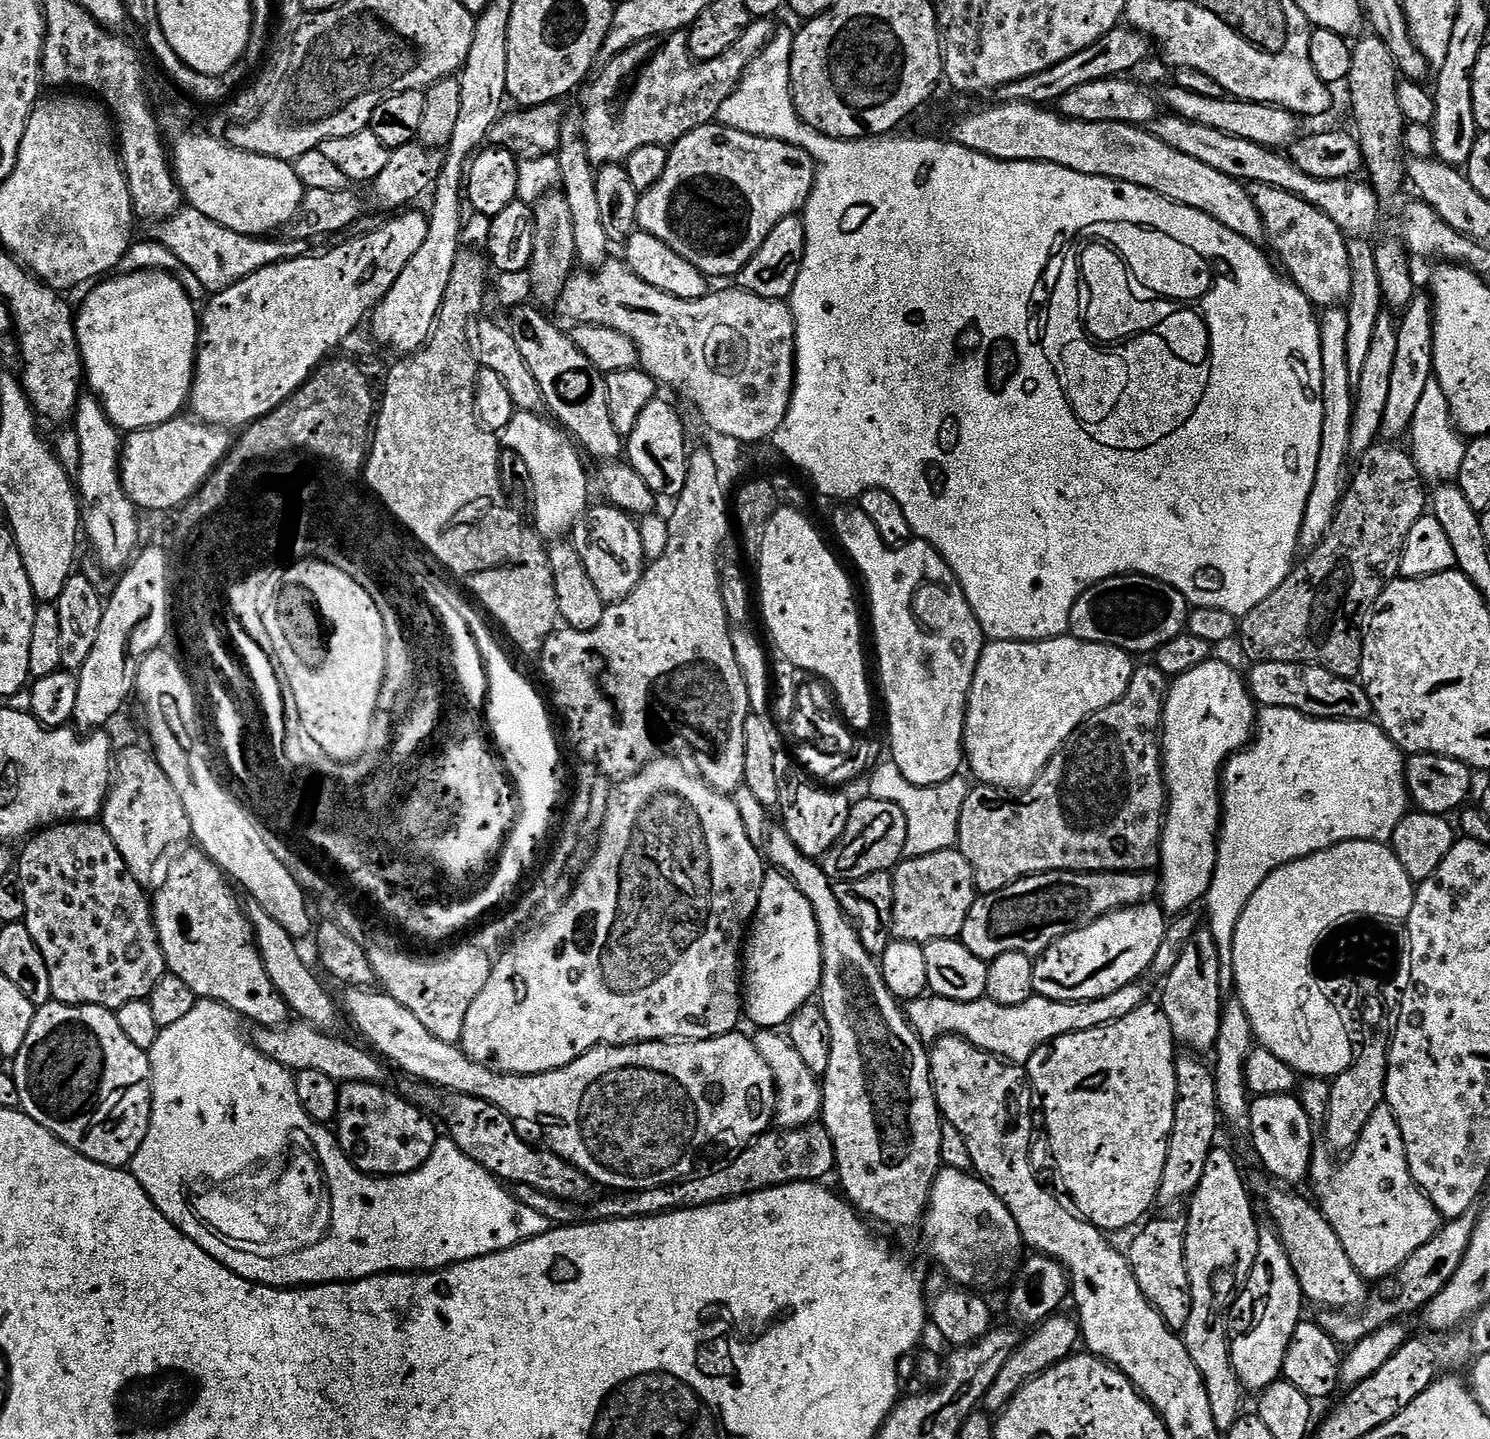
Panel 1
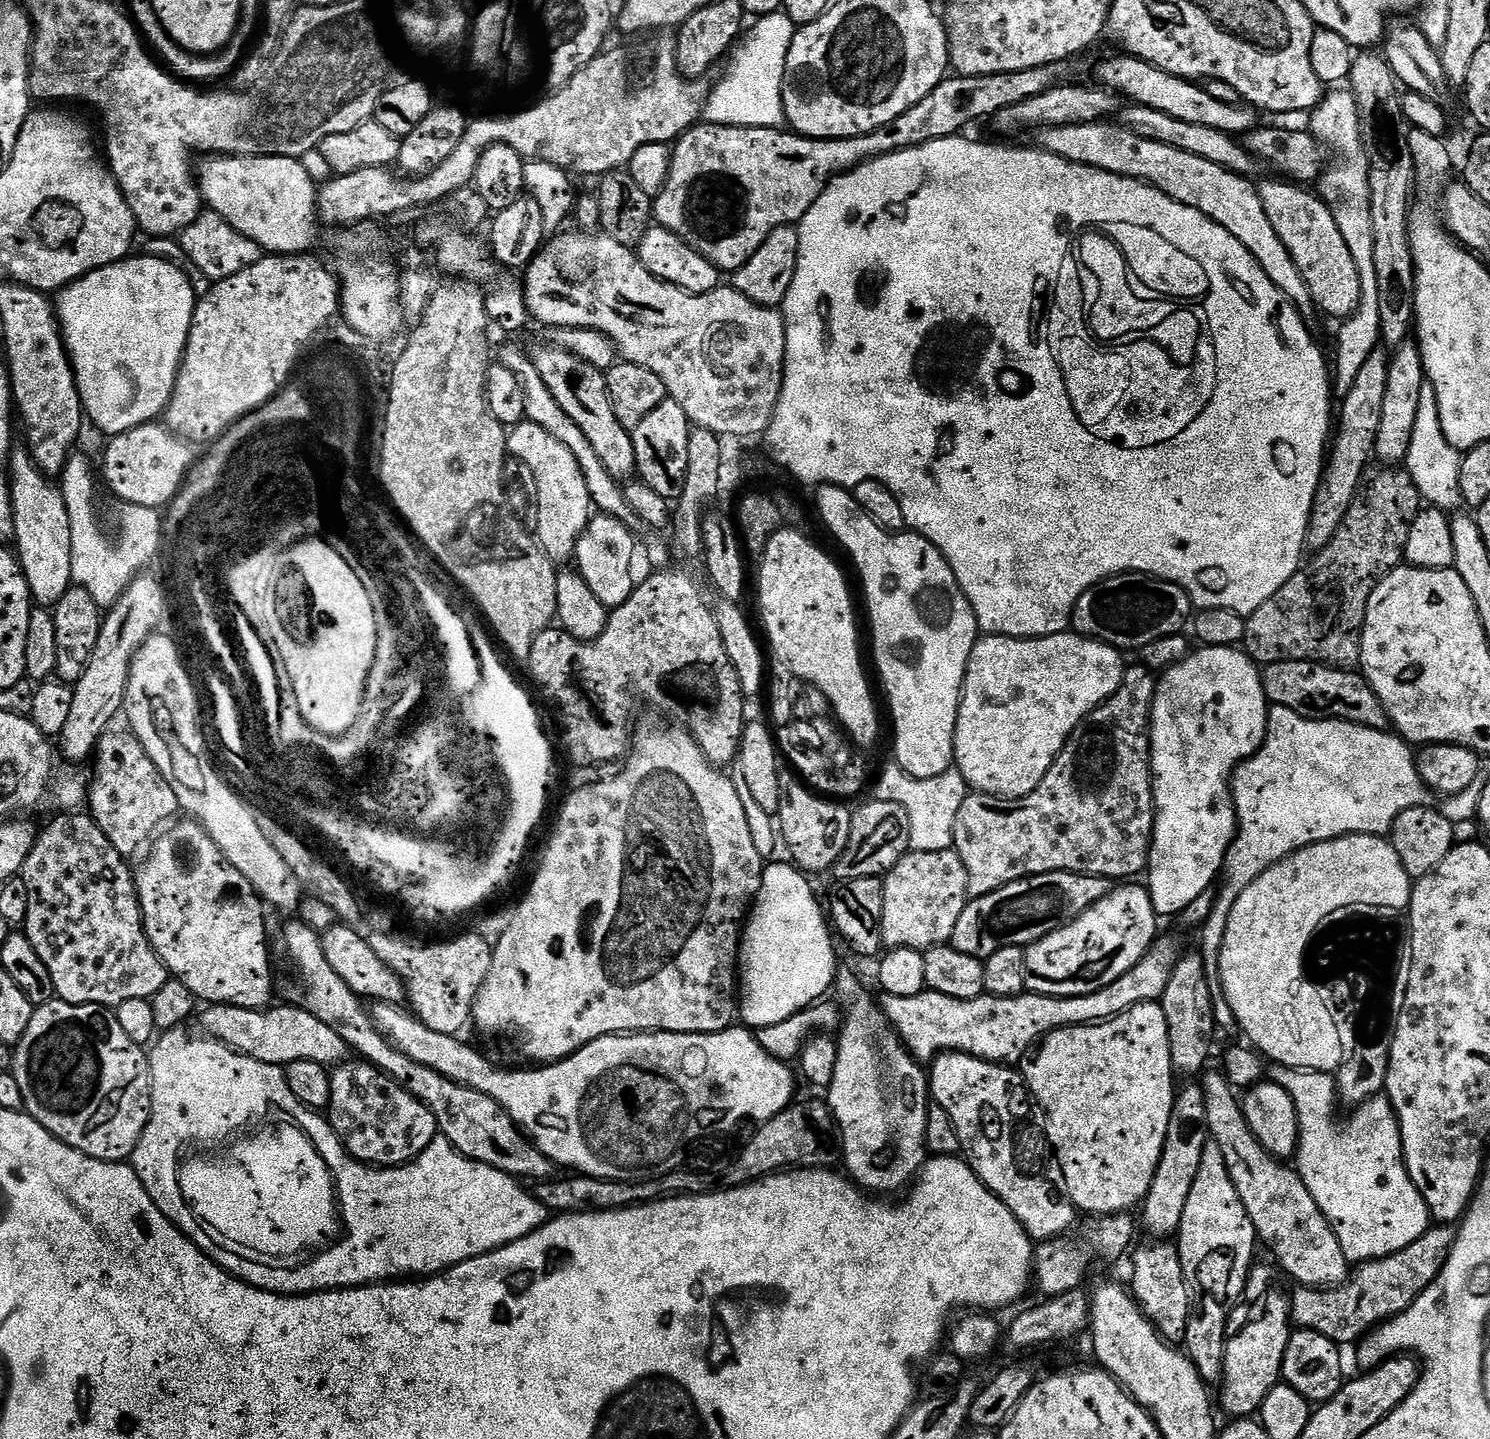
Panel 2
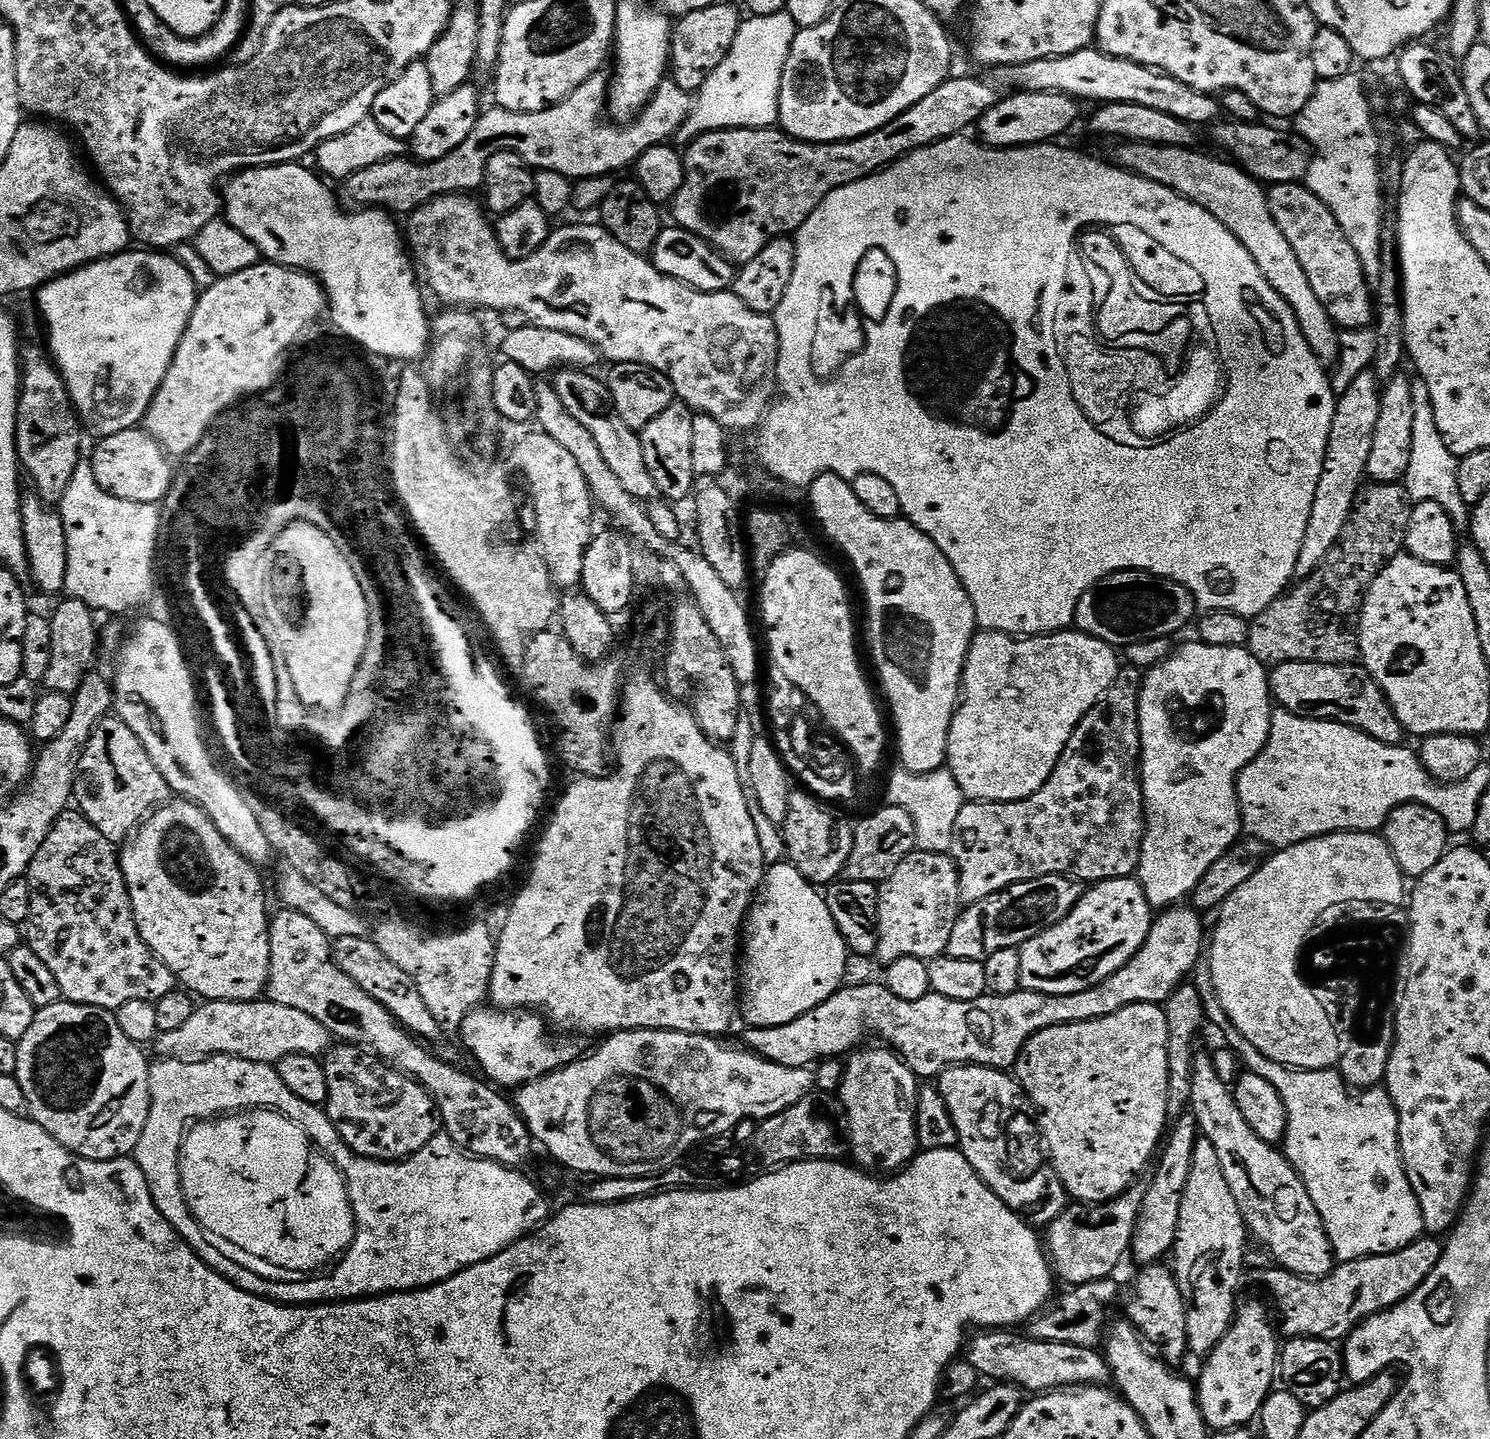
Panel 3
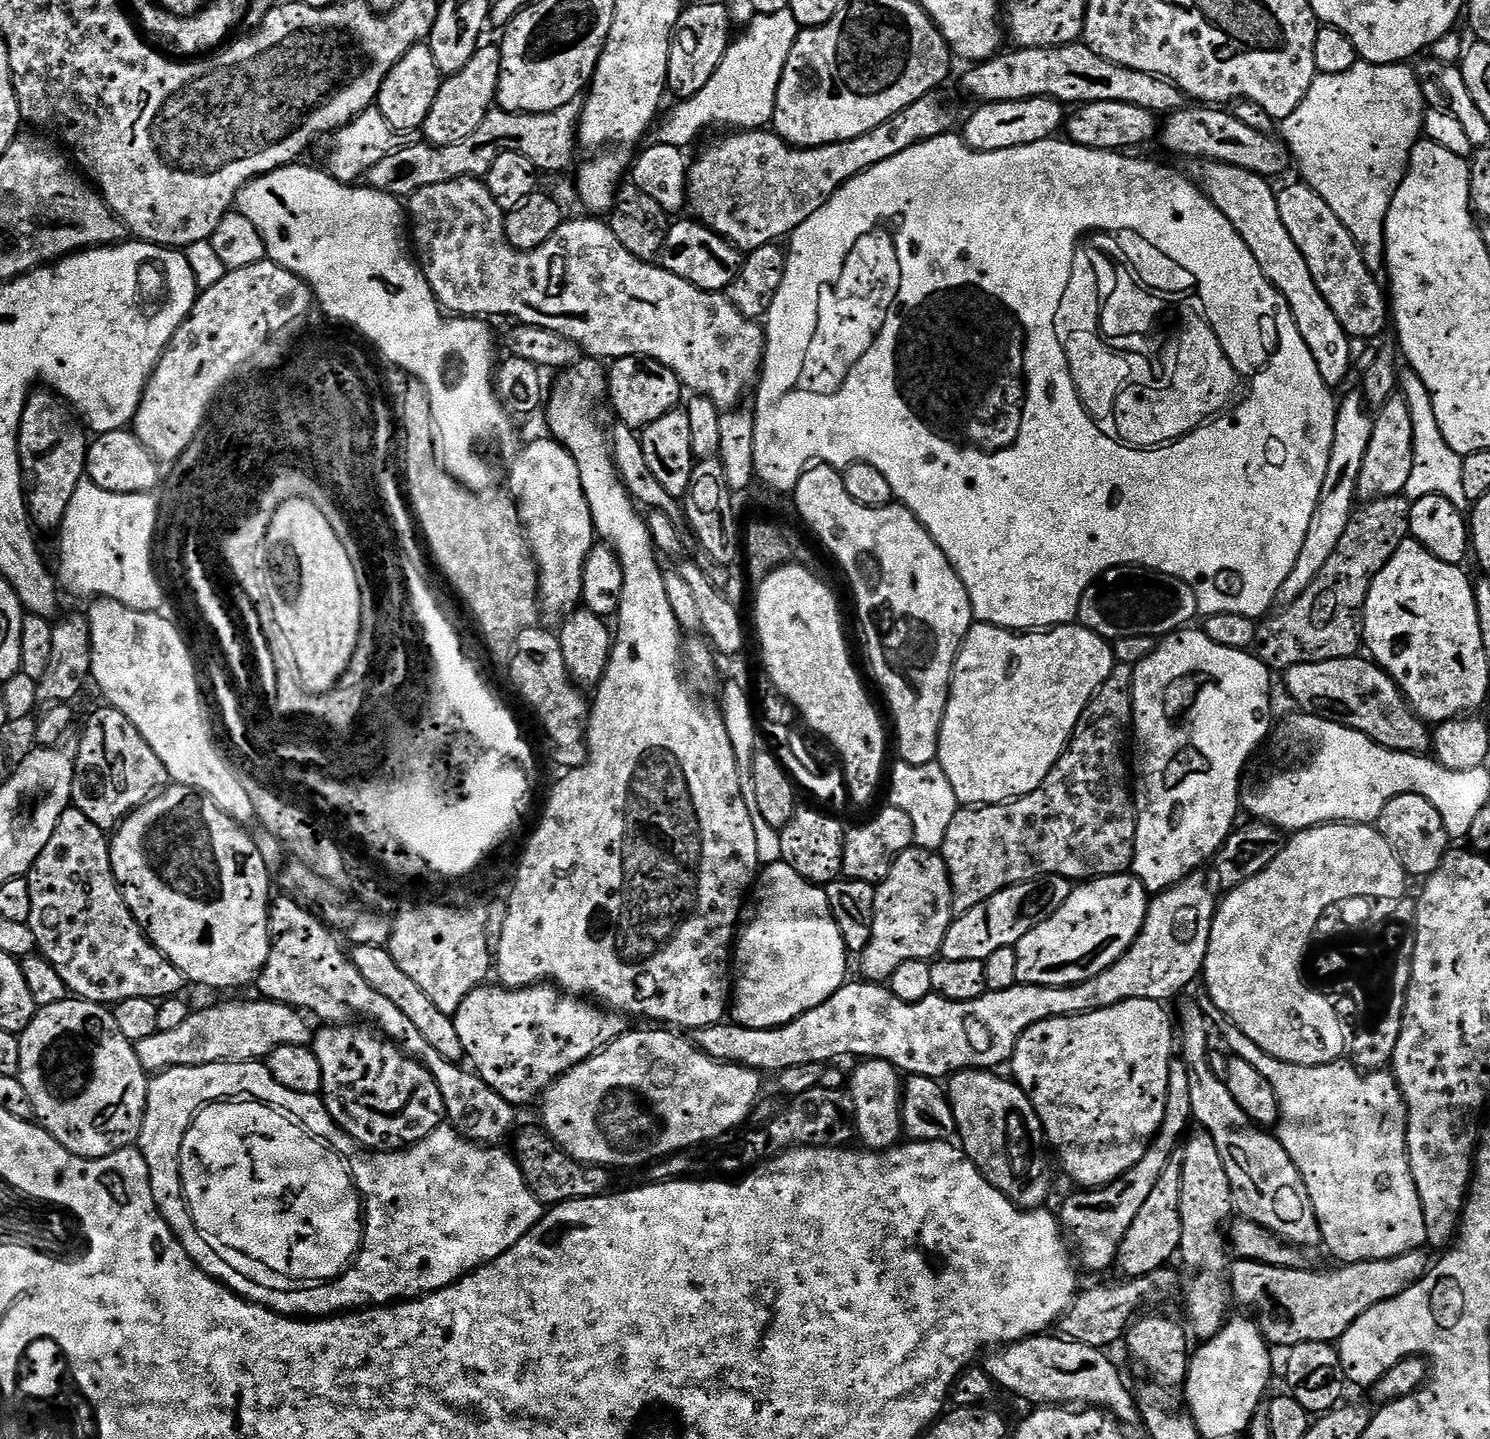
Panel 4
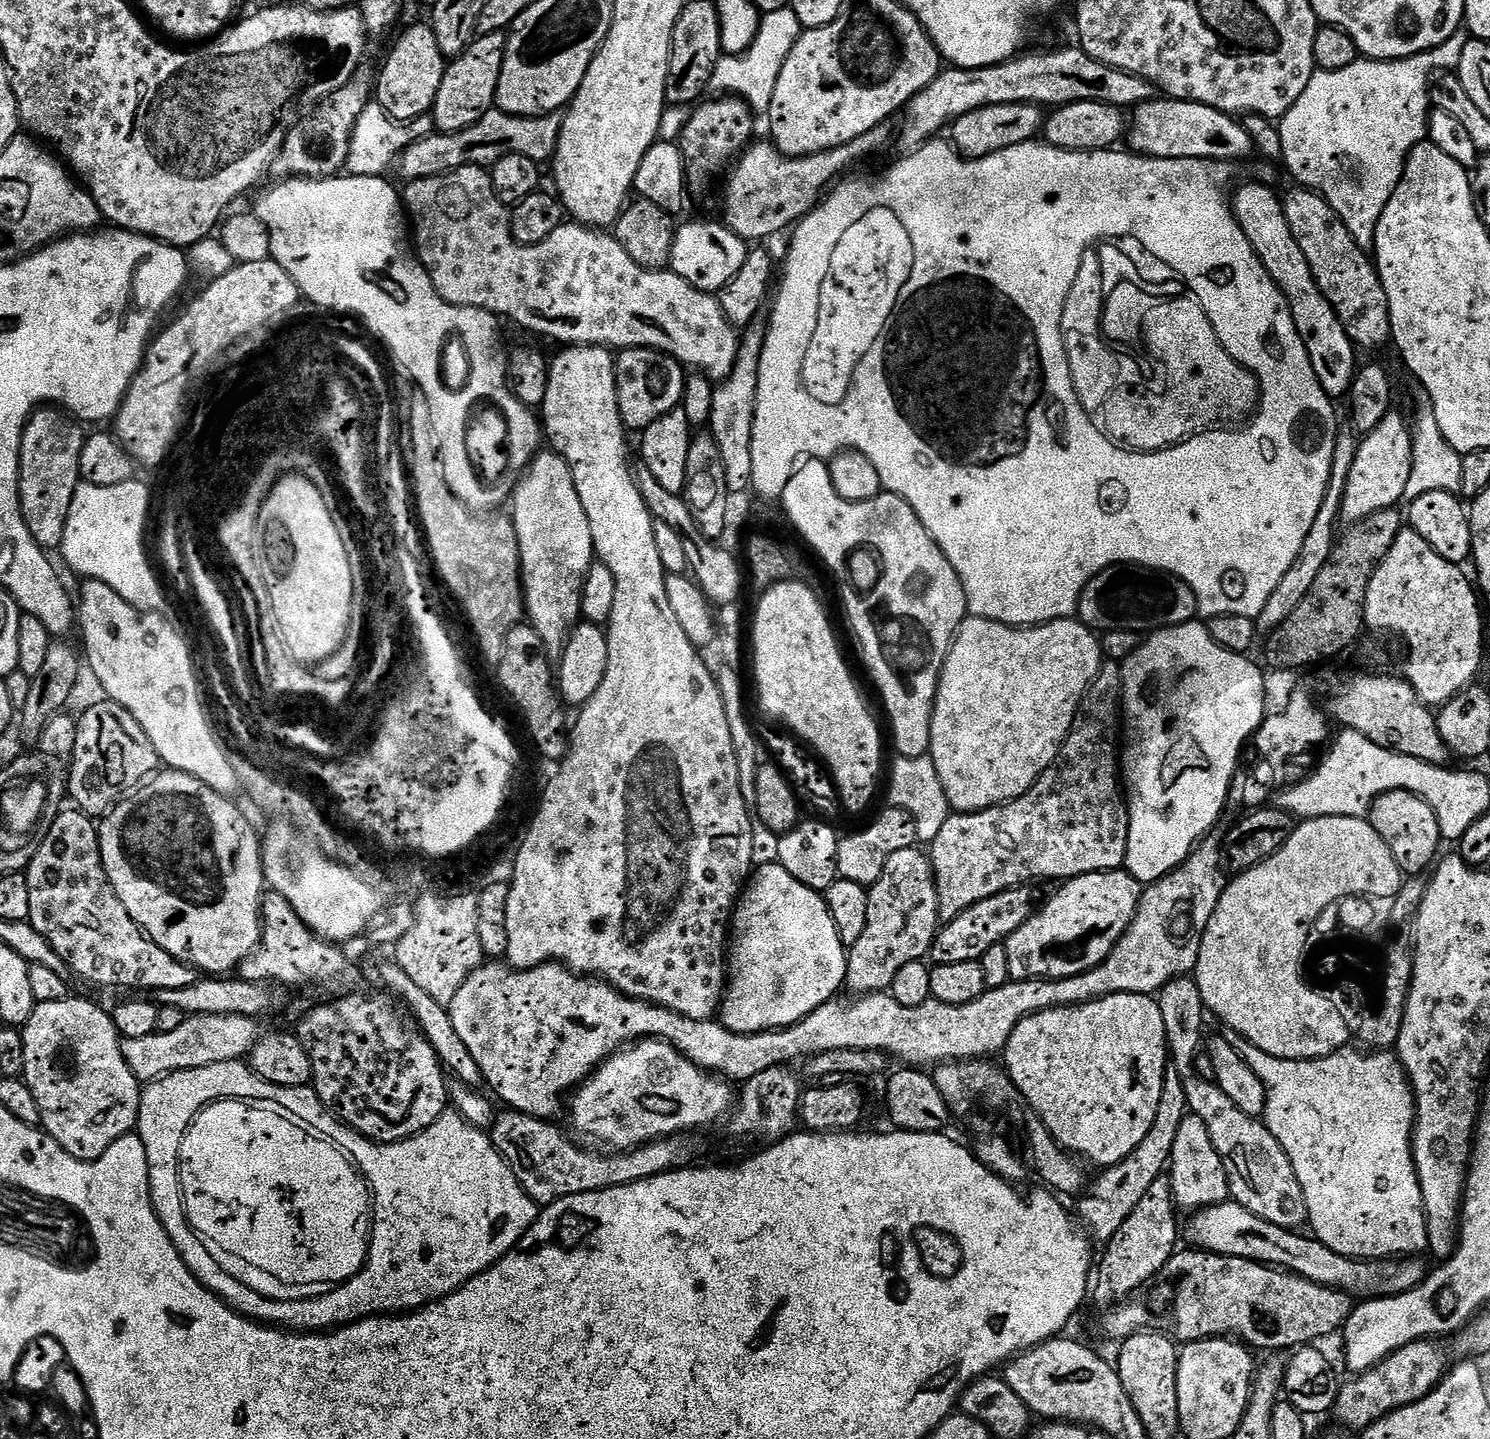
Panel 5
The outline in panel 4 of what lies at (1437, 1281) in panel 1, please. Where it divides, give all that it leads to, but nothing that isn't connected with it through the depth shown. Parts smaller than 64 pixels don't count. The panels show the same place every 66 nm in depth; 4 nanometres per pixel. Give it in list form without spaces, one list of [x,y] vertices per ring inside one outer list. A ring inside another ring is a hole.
[[[1415,1248],[1406,1254],[1396,1256],[1392,1260],[1371,1260],[1370,1262],[1358,1262],[1335,1266],[1329,1272],[1311,1272],[1308,1266],[1303,1268],[1283,1268],[1282,1266],[1266,1266],[1262,1262],[1237,1259],[1230,1268],[1230,1296],[1244,1308],[1256,1308],[1254,1319],[1260,1326],[1260,1333],[1264,1335],[1269,1345],[1277,1349],[1291,1350],[1294,1346],[1306,1342],[1322,1342],[1332,1344],[1339,1342],[1342,1334],[1350,1330],[1350,1322],[1370,1306],[1378,1306],[1378,1302],[1386,1302],[1402,1290],[1406,1290],[1412,1284],[1417,1284],[1430,1267],[1429,1253],[1424,1248]]]

